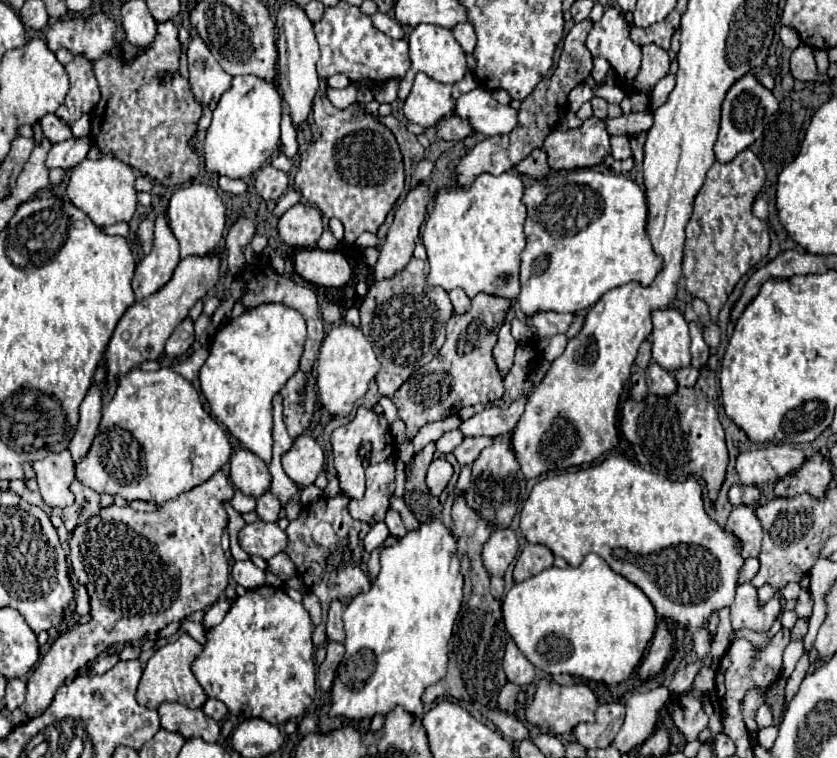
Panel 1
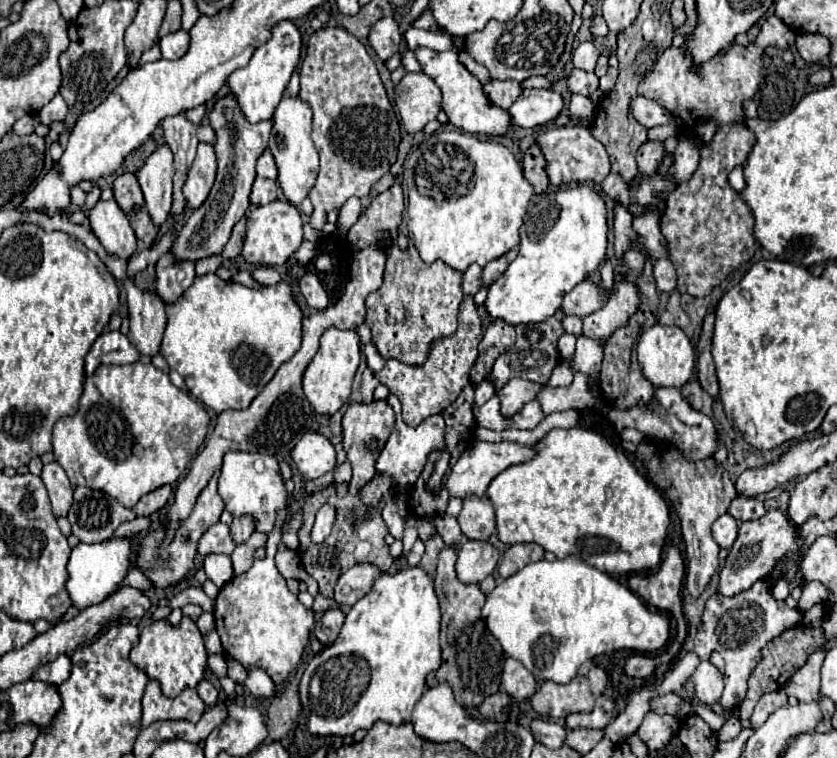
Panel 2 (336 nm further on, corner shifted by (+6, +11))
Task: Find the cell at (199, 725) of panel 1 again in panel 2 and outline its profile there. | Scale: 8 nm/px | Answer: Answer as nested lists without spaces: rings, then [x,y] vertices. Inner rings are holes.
[[[148,681],[142,699],[142,725],[148,727],[160,719],[188,719],[192,723],[200,721],[206,705],[198,697],[196,689],[184,689],[178,697],[168,699],[162,695],[158,681]]]

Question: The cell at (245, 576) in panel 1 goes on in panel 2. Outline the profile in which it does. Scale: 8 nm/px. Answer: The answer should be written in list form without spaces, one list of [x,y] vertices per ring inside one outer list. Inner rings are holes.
[[[208,555],[204,559],[204,571],[216,587],[224,587],[234,577],[234,567],[228,555]]]

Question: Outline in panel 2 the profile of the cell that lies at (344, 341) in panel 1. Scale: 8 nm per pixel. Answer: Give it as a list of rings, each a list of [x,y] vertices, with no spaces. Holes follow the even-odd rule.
[[[330,327],[320,339],[320,349],[304,373],[304,393],[316,413],[334,415],[352,393],[352,379],[360,365],[360,335],[354,329]]]

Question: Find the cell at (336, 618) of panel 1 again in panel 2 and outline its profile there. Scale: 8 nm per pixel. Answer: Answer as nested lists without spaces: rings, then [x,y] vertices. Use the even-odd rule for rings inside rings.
[[[358,563],[352,569],[348,569],[346,573],[342,573],[342,577],[336,581],[334,587],[334,601],[340,607],[350,607],[354,605],[360,597],[364,597],[370,587],[372,581],[380,575],[380,571],[374,565],[366,565],[366,563]]]

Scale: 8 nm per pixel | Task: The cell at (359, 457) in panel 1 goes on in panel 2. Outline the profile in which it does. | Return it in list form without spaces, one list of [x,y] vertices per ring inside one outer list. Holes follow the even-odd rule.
[[[372,401],[372,403],[350,403],[344,419],[342,419],[342,445],[346,451],[346,457],[352,465],[352,481],[350,481],[350,493],[358,493],[374,475],[374,461],[378,459],[386,439],[390,437],[394,429],[394,411],[386,401]]]

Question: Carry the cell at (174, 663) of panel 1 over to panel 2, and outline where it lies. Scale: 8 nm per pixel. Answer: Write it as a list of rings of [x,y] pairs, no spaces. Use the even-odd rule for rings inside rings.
[[[182,617],[178,627],[172,627],[168,621],[154,621],[142,629],[140,643],[130,651],[130,661],[150,679],[156,679],[166,697],[176,697],[182,689],[196,687],[204,679],[206,649],[202,635],[190,617]]]

